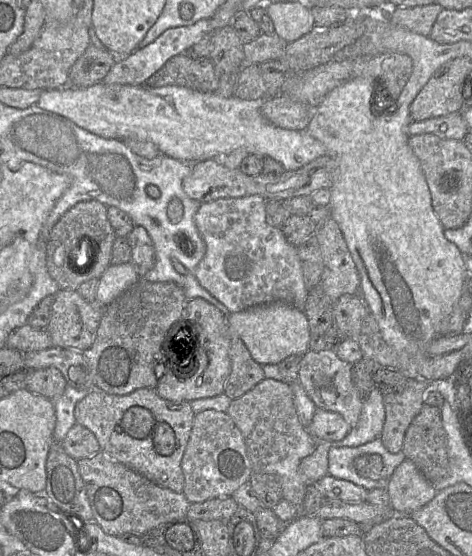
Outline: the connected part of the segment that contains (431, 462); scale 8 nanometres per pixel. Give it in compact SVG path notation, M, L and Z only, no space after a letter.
M423 406L406 430L401 451L411 460L430 483L437 483L448 472L448 442L438 407Z

